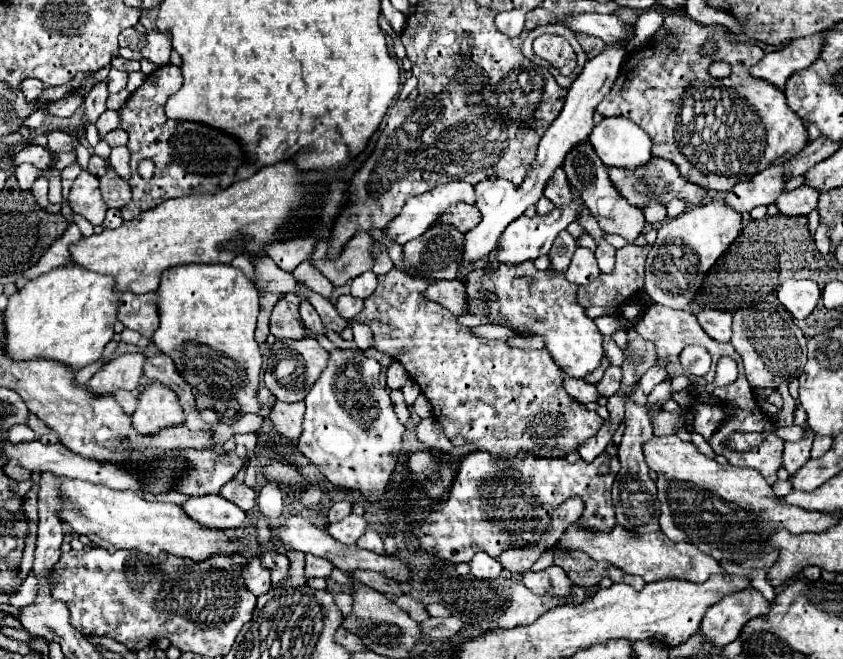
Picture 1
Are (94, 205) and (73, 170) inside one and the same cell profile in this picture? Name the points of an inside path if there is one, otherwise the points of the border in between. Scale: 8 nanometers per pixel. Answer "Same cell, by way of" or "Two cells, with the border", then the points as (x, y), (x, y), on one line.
Two cells, with the border (67, 198), (70, 189), (72, 188), (72, 183), (74, 183), (74, 179), (76, 179), (76, 177), (78, 177), (79, 174), (81, 174), (81, 169)

